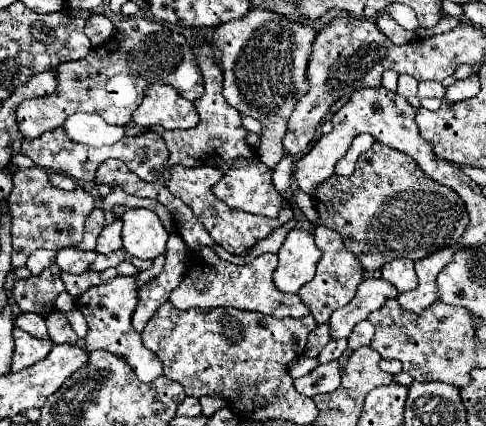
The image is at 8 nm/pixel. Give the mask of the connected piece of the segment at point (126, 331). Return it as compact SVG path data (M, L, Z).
M119 276L115 280L107 280L99 286L85 290L75 298L75 306L81 310L89 324L89 332L83 340L87 352L107 350L119 358L125 358L125 362L135 370L141 382L153 382L155 378L163 376L161 360L143 346L141 334L137 334L129 322L129 318L133 316L133 306L137 306L137 288L133 276Z

